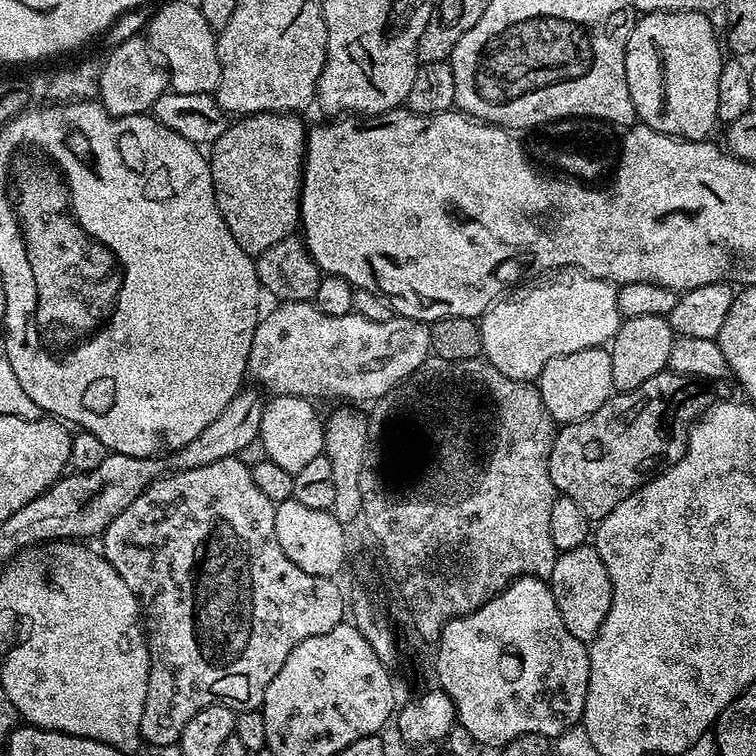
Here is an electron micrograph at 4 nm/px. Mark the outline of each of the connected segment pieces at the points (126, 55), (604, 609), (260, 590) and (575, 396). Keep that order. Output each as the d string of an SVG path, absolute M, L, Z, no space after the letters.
M124 40L103 61L98 81L98 100L104 105L109 116L139 116L147 113L169 87L165 69L154 59L153 53L146 47L145 41Z
M585 546L559 553L550 577L550 587L566 630L570 630L570 634L579 640L595 640L612 605L612 583L595 547Z
M227 456L218 462L210 462L210 466L198 466L194 470L186 470L175 474L165 475L163 478L150 485L141 496L134 498L114 522L104 531L102 537L102 555L110 562L117 574L130 586L130 590L136 595L136 602L141 613L148 615L142 624L146 633L150 667L148 670L148 689L146 690L146 702L142 706L142 722L140 723L139 739L148 744L157 744L164 748L167 744L175 745L180 739L182 730L198 710L202 710L211 704L227 704L236 712L256 710L263 705L264 692L268 684L282 668L282 662L290 654L290 650L306 638L312 638L318 634L324 634L326 630L341 623L346 616L346 600L340 597L340 588L335 579L326 576L311 576L306 570L298 570L290 558L278 546L278 538L274 530L274 514L276 505L254 486L252 471L249 465L243 464L236 456Z
M607 347L583 348L569 356L559 356L541 370L538 377L540 397L546 410L556 422L585 420L598 410L613 395L610 351Z

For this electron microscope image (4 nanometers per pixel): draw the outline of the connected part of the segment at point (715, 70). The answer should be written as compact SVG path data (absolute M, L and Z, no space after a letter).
M703 11L649 12L641 15L637 24L635 21L631 25L624 51L626 82L635 115L655 132L686 140L708 140L712 127L718 124L718 74L722 63L722 44L716 41L716 32L704 16L707 15Z

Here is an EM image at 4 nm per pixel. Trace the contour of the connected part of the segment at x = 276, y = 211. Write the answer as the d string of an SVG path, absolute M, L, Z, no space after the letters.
M257 112L252 116L241 117L233 121L234 124L225 131L223 129L217 135L215 143L211 145L208 161L219 212L223 216L223 221L227 224L227 229L234 235L234 240L238 242L238 246L246 250L248 255L257 256L265 252L275 242L293 233L299 223L300 182L303 180L303 156L306 151L307 139L306 127L304 128L300 118L295 113Z

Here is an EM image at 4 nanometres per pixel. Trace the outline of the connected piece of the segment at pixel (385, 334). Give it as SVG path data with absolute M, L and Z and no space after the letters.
M284 302L276 307L280 308L274 309L268 317L265 315L256 325L254 338L250 342L247 375L251 377L251 379L253 376L254 379L260 380L261 386L259 385L259 387L261 389L269 388L269 393L278 396L303 396L305 398L317 398L316 396L324 396L327 392L337 392L340 396L353 396L356 400L375 402L379 400L380 397L385 396L391 388L395 388L397 384L401 384L414 370L418 370L418 366L422 366L422 362L427 360L430 355L431 338L429 336L429 329L418 320L395 318L390 321L376 322L371 321L370 318L362 317L357 314L327 316L322 309L317 308L315 303L312 302Z

